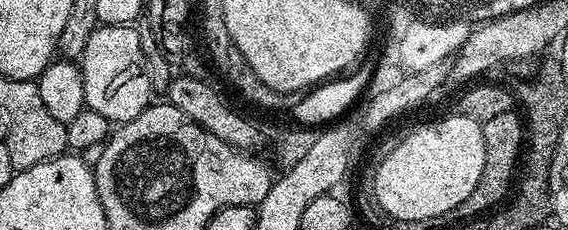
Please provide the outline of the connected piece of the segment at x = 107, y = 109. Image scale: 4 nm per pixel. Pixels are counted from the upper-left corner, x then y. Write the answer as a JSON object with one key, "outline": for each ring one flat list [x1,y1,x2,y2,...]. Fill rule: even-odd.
{"outline":[[100,25,96,28,92,37,88,37,88,45,81,53,80,66,86,106,96,109,96,113,101,113,103,117,108,117,111,124,121,125,132,121,140,117,143,109,151,106,149,66,140,47,140,37,133,26]]}

